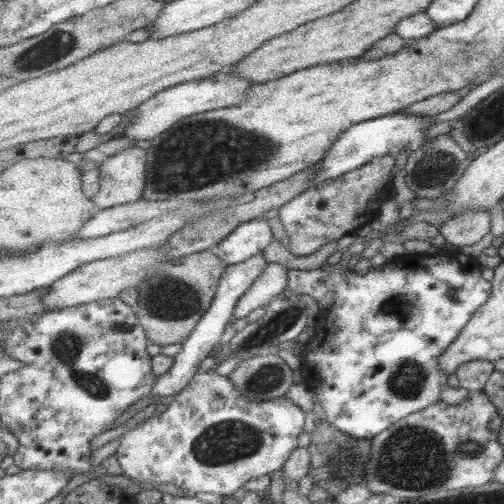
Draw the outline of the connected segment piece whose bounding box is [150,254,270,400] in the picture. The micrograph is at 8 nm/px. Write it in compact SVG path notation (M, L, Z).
M257 254L255 258L249 258L246 262L241 262L237 265L229 265L228 270L221 278L220 286L217 291L215 300L208 312L199 321L196 330L191 334L191 337L182 344L182 352L175 356L175 363L173 368L167 374L159 376L157 379L157 386L151 393L151 398L155 397L157 400L161 397L178 395L197 375L197 370L201 366L201 362L209 357L209 353L213 348L217 347L227 324L232 324L235 310L241 297L248 292L249 288L253 286L255 280L265 273L265 268L269 266L269 262L265 260L265 254Z

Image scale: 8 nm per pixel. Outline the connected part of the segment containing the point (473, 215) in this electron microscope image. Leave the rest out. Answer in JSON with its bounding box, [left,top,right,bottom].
[439,210,492,249]

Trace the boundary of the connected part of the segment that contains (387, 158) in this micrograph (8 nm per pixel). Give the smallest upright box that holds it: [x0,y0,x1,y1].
[279,153,397,257]

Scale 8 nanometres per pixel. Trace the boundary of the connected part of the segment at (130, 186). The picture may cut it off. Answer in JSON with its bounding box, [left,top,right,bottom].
[93,147,148,210]

